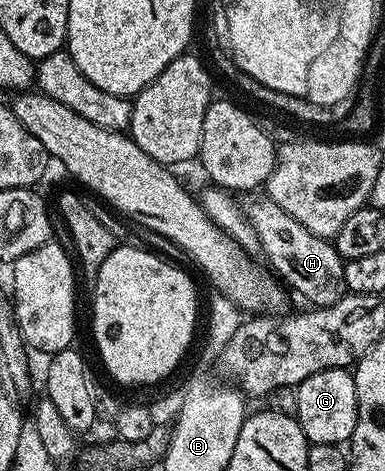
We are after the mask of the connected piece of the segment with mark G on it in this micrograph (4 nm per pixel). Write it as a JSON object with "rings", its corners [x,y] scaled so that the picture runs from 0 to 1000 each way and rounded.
{"rings":[[[904,783],[818,790],[818,798],[797,798],[797,807],[774,815],[766,837],[771,837],[766,885],[805,943],[873,947],[904,941],[927,898],[922,807]]]}

